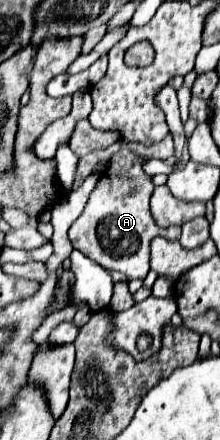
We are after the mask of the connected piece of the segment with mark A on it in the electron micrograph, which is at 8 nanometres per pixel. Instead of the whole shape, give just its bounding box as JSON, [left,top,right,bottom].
[68,150,180,280]

